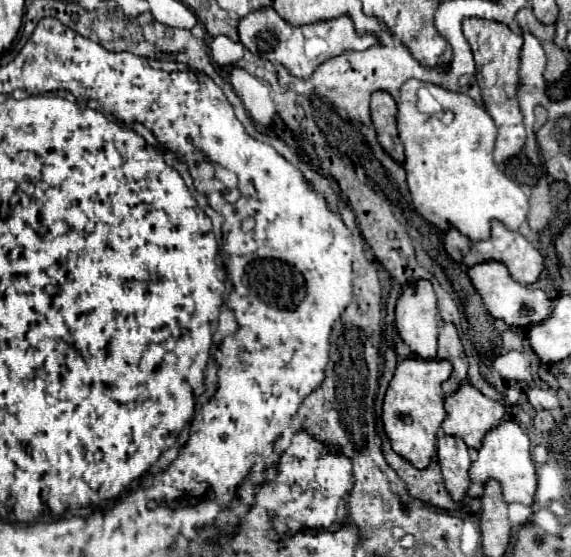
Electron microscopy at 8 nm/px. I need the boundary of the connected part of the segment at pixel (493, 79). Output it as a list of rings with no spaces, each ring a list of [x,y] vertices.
[[[466,19],[462,23],[464,37],[468,39],[474,61],[478,65],[478,85],[482,91],[484,107],[492,115],[498,137],[496,137],[496,149],[494,149],[494,161],[496,165],[506,163],[510,157],[518,155],[524,147],[526,133],[522,123],[522,111],[518,105],[518,87],[520,87],[520,47],[522,47],[522,35],[512,33],[506,25],[494,23],[494,21],[482,21],[482,19]]]

